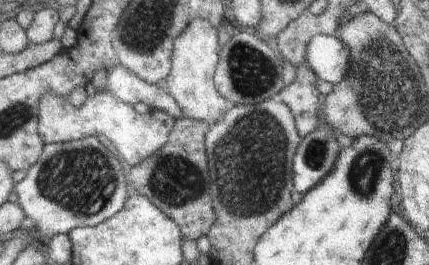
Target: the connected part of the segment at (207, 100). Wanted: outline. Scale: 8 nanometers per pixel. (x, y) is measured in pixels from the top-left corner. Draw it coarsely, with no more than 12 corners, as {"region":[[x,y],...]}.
{"region":[[193,19],[162,86],[182,117],[208,124],[230,103],[213,75],[218,27]]}

